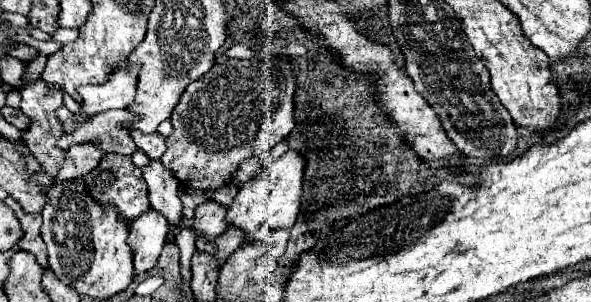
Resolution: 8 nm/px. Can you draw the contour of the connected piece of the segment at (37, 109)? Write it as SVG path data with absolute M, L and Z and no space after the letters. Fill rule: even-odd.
M37 78L33 82L27 82L21 88L21 104L19 104L19 108L31 120L31 128L27 128L25 132L21 132L21 138L23 138L25 146L31 150L31 154L41 162L41 166L43 166L43 170L45 170L45 174L49 178L55 178L57 170L61 168L61 164L65 160L65 152L55 146L55 142L61 136L61 124L59 124L61 120L57 118L57 110L59 110L61 104L63 104L63 92L49 88L47 82L43 82L41 78Z

